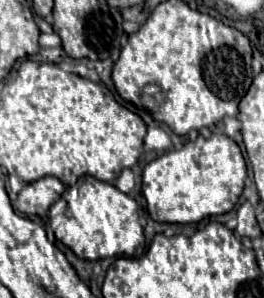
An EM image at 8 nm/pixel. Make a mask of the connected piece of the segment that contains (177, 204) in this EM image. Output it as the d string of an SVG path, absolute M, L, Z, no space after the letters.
M199 136L195 142L187 142L181 150L169 150L145 166L143 196L147 198L149 216L155 222L191 224L203 220L205 216L229 212L243 192L245 178L245 158L229 136Z

